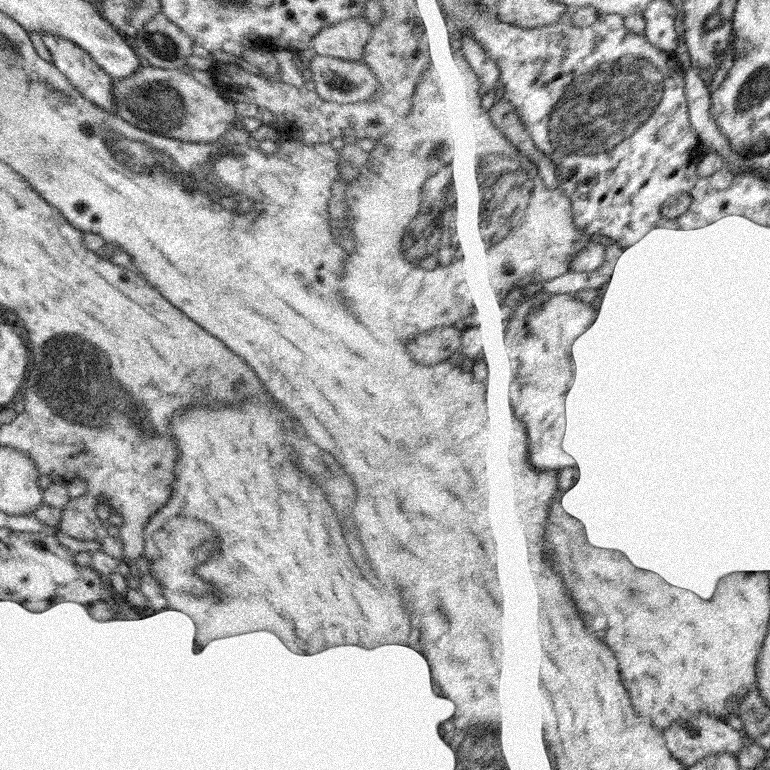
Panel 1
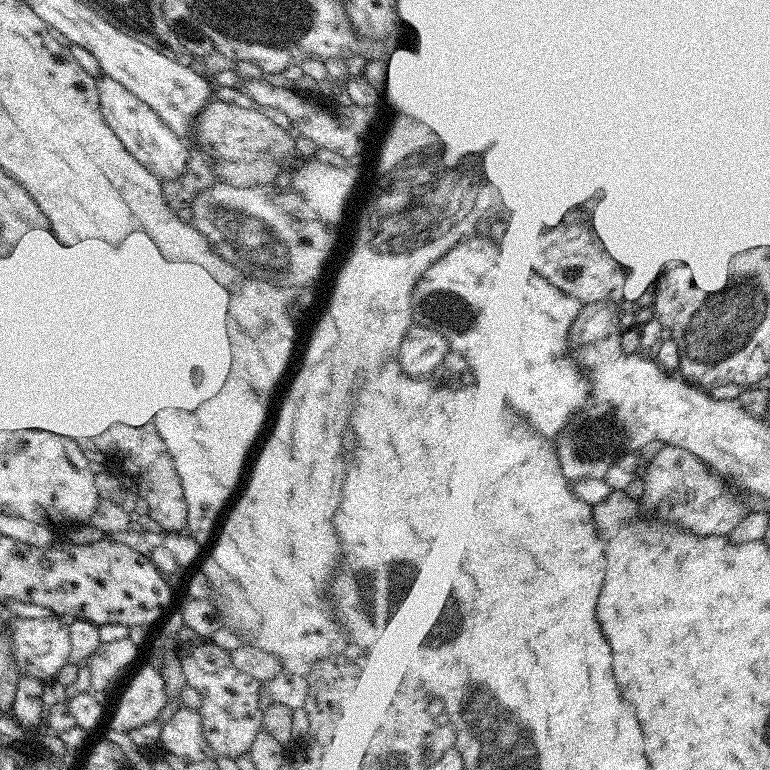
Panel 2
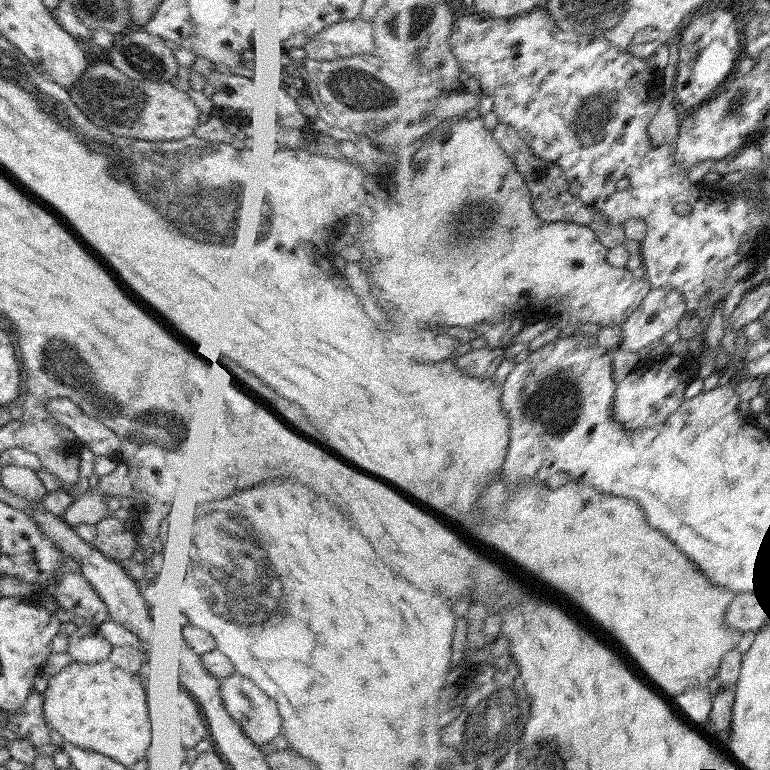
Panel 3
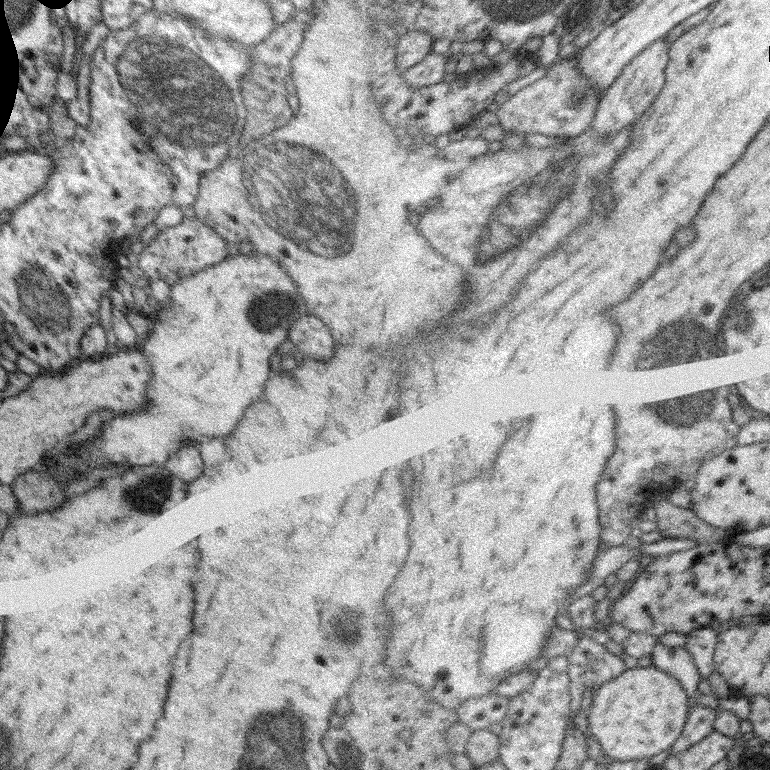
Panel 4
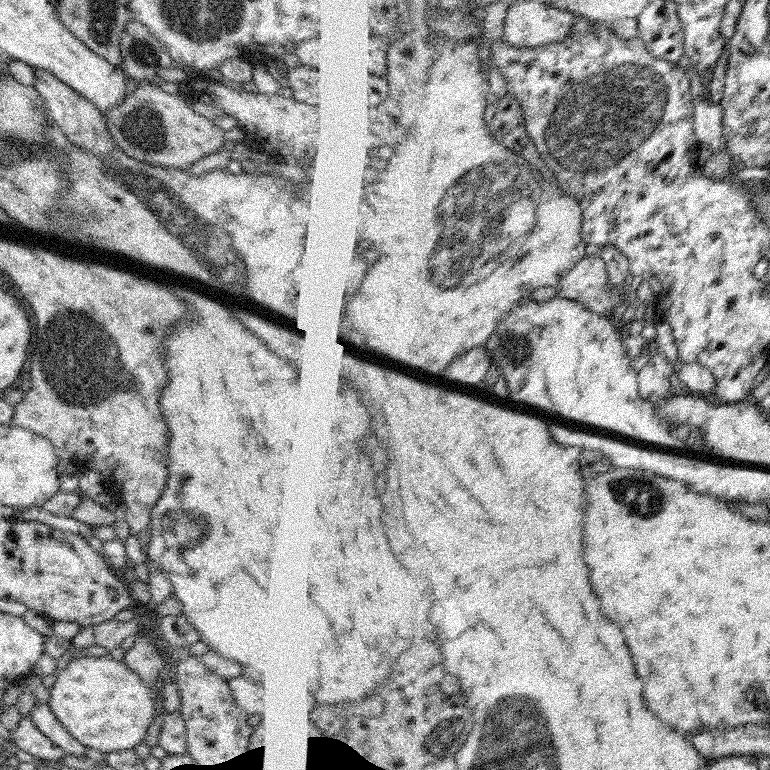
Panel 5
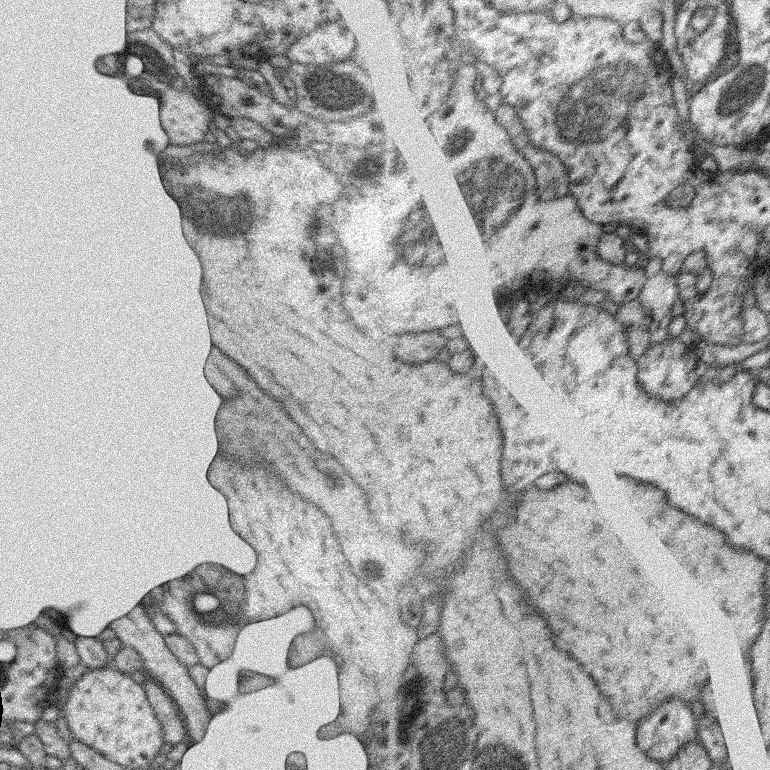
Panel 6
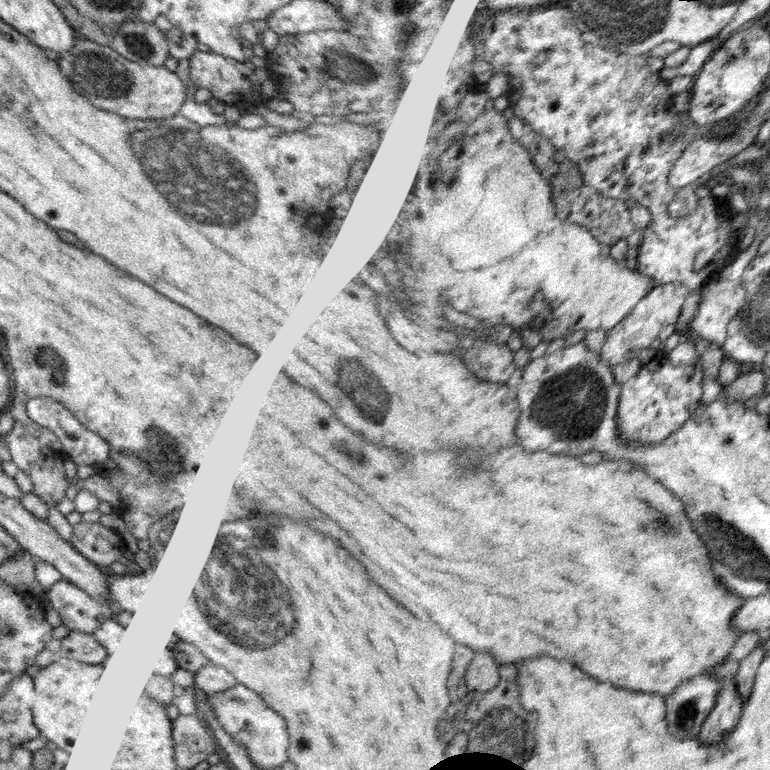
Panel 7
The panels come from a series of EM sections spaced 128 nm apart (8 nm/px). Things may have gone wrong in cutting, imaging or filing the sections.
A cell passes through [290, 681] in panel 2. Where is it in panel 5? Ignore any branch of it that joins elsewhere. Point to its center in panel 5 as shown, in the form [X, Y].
[252, 699]

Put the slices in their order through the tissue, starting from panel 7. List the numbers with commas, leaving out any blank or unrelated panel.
7, 3, 6, 1, 5, 4, 2

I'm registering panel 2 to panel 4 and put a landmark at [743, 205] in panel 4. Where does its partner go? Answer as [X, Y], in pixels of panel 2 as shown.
[14, 220]

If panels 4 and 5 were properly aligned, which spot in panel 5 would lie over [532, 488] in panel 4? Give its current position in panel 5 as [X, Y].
[229, 462]

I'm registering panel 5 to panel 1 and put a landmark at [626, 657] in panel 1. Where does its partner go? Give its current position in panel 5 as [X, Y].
[640, 648]

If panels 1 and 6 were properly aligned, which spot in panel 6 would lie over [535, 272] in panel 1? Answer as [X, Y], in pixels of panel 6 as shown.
[541, 264]

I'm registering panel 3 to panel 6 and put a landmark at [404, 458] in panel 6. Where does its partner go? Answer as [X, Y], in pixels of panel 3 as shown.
[414, 466]

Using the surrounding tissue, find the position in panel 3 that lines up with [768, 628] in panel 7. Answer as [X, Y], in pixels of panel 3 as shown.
[746, 632]

